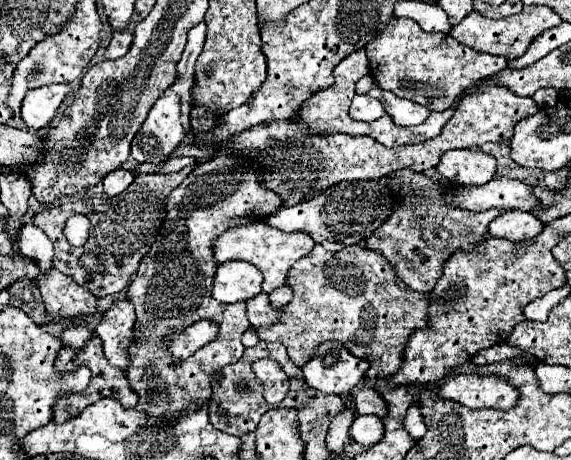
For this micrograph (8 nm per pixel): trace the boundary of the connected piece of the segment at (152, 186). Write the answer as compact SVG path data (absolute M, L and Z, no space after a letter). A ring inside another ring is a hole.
M185 167L177 173L169 173L169 175L139 175L127 189L125 193L119 193L117 197L105 197L105 199L83 199L77 203L65 203L59 207L49 207L41 213L35 215L35 227L39 227L41 231L45 231L45 235L53 241L55 245L55 259L53 265L73 277L73 281L85 289L89 289L95 297L107 297L107 295L115 295L121 289L125 289L133 277L133 273L139 267L139 261L145 257L145 253L149 253L151 245L155 243L155 237L159 235L159 229L167 217L165 211L165 199L169 197L169 193L179 187L183 183L183 179L191 173L191 167ZM73 213L85 213L91 219L91 237L89 241L81 247L81 249L73 249L69 247L65 235L63 235L63 227L65 221L73 215ZM93 251L99 255L99 259L103 261L103 265L107 267L107 275L95 275L85 271L83 267L77 265L77 259L87 253Z

